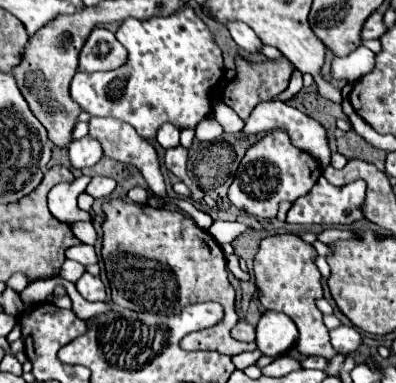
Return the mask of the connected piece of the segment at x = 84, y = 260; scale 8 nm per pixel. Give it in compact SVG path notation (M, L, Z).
M74 245L74 247L68 247L66 251L66 257L68 259L74 259L82 265L90 265L90 263L96 263L96 251L92 245Z

